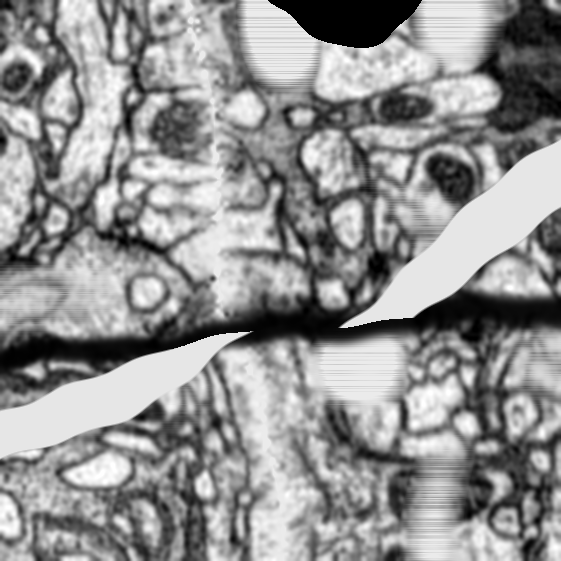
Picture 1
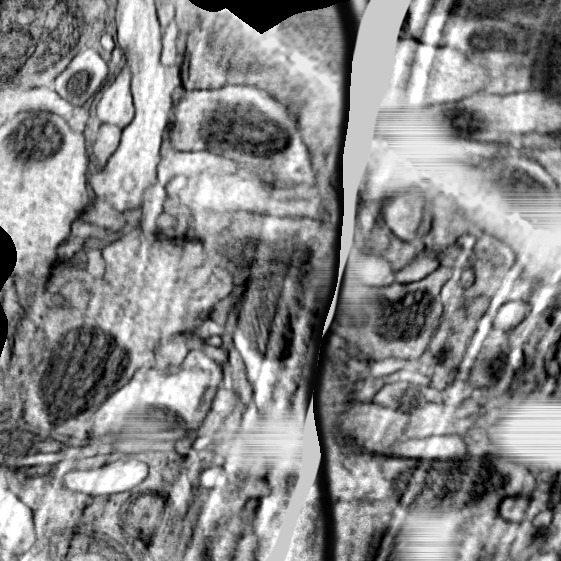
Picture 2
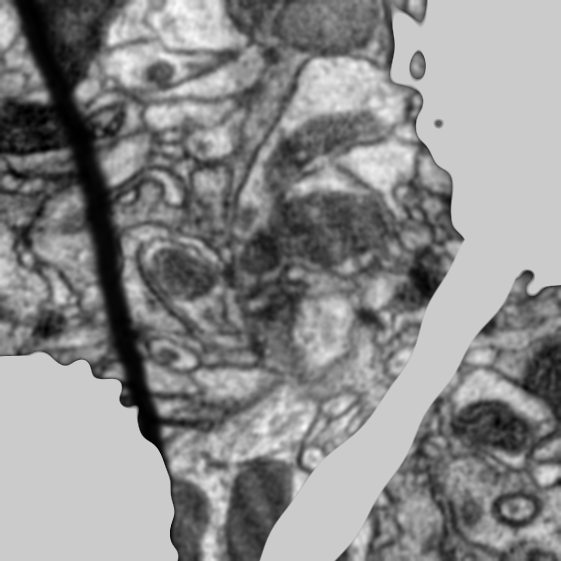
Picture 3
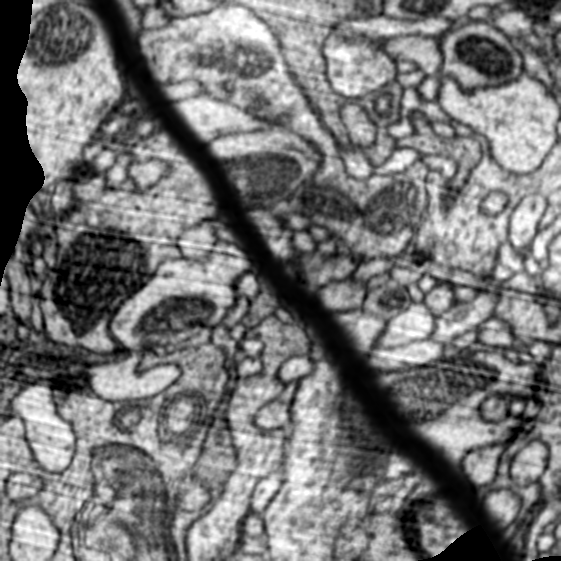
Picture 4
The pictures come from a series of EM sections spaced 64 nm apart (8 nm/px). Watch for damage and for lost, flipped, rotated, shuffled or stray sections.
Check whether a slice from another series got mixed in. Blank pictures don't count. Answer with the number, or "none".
none

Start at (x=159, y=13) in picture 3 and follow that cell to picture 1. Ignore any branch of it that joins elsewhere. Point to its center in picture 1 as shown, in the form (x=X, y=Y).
(x=351, y=68)

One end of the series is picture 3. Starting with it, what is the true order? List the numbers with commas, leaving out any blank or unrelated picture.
3, 4, 2, 1

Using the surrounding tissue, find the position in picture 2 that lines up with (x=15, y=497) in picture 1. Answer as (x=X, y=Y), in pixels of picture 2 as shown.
(x=26, y=503)

